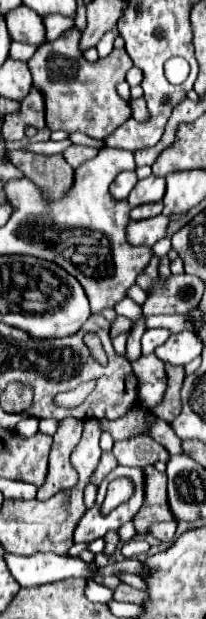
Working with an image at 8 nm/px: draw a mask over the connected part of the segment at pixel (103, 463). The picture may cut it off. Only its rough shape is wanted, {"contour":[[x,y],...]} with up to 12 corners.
{"contour":[[103,453],[91,483],[99,485],[101,479],[115,467],[113,453]]}

